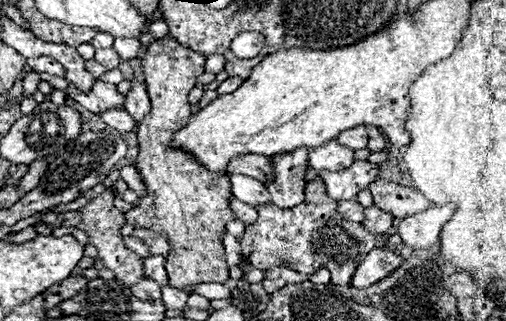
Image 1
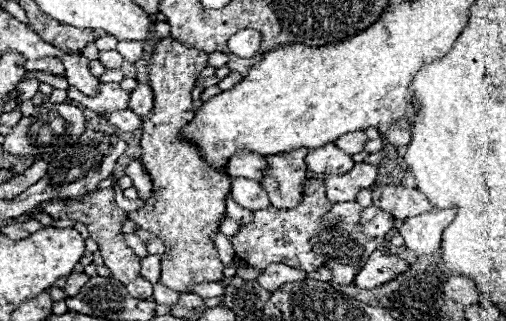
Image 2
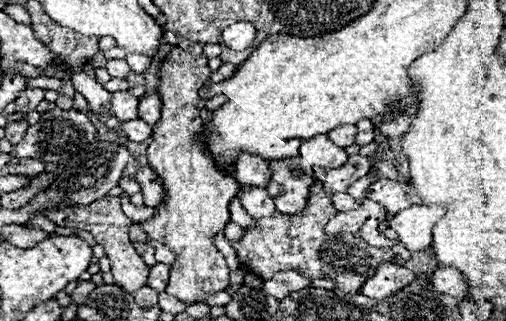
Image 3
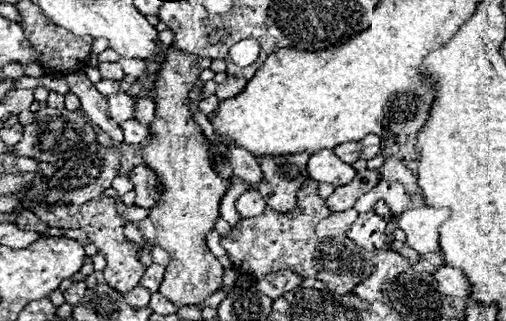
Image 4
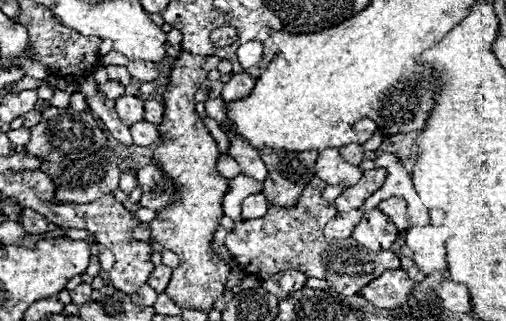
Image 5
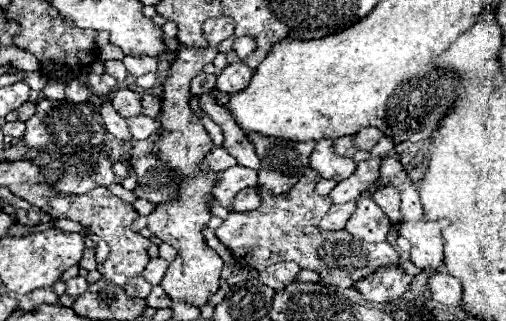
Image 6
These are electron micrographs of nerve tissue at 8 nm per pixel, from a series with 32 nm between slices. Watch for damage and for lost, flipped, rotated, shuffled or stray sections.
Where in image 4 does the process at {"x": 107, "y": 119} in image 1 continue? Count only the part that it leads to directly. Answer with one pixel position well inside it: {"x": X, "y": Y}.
{"x": 135, "y": 133}

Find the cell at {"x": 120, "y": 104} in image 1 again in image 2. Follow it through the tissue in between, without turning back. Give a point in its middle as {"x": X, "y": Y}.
{"x": 112, "y": 98}

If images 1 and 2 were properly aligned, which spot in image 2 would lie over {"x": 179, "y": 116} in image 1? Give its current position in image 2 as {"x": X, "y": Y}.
{"x": 182, "y": 110}

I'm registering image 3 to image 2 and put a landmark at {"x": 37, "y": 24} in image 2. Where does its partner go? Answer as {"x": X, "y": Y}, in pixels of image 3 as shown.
{"x": 44, "y": 32}

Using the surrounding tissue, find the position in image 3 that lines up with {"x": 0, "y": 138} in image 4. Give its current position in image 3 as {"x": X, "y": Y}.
{"x": 7, "y": 138}

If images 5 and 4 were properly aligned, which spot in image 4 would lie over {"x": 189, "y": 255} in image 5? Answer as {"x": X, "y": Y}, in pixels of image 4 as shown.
{"x": 183, "y": 255}

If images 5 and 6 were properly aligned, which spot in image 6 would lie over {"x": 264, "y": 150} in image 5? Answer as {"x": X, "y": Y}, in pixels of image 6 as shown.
{"x": 258, "y": 142}

